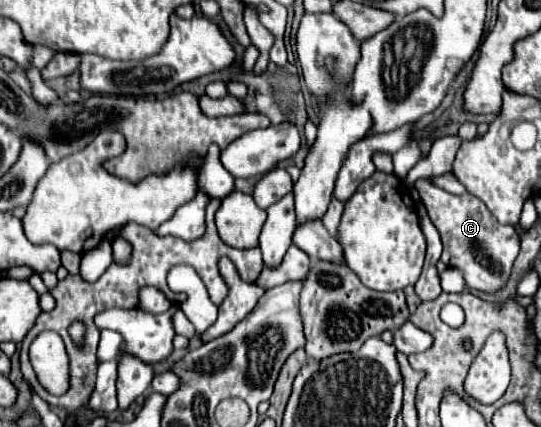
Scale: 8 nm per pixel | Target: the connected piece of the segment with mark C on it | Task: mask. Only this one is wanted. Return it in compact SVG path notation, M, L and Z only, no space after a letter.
M428 178L416 180L416 190L420 194L422 204L428 210L428 216L436 230L442 236L444 252L442 262L450 268L460 268L464 272L466 284L478 292L498 292L506 286L512 264L520 250L518 234L512 226L502 226L486 208L480 198L472 194L454 196L450 192L444 192L442 188L436 188Z

